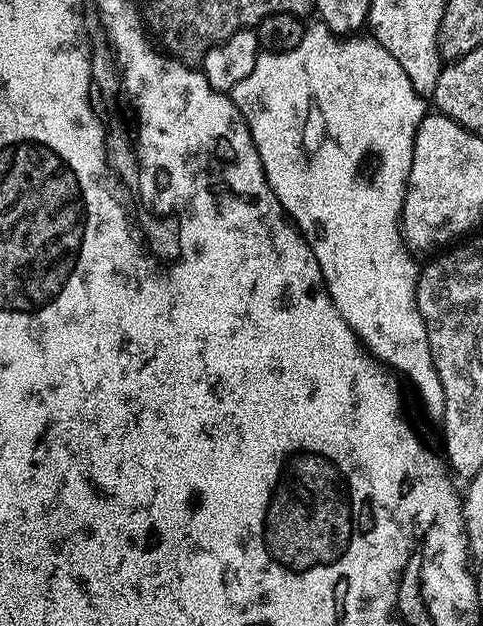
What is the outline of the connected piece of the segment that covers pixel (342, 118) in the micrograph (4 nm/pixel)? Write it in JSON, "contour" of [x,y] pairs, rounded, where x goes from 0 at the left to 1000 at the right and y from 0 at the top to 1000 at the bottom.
{"contour":[[[669,35],[650,37],[634,45],[623,69],[611,78],[534,88],[524,113],[480,141],[474,150],[516,200],[516,212],[524,219],[524,232],[532,232],[532,244],[540,251],[540,264],[549,270],[557,302],[565,302],[573,321],[586,329],[588,340],[619,364],[629,385],[644,393],[656,411],[656,423],[665,423],[669,447],[677,452],[677,466],[685,470],[689,487],[698,487],[698,500],[714,506],[714,513],[735,527],[735,535],[758,559],[812,594],[824,596],[836,607],[843,604],[859,617],[859,625],[867,629],[886,666],[909,673],[915,671],[921,653],[921,621],[913,621],[913,602],[905,602],[905,589],[896,583],[884,527],[863,494],[859,463],[872,427],[865,419],[859,422],[861,409],[836,388],[830,367],[834,316],[843,307],[843,284],[855,264],[859,214],[880,182],[880,173],[876,173],[880,158],[863,149],[863,142],[855,142],[855,129],[847,129],[847,123],[839,123],[839,110],[822,104],[822,91],[814,91],[814,85],[805,85],[805,78],[791,75],[774,59],[758,59],[760,62],[704,59],[685,51]]]}

